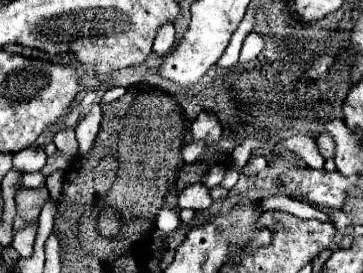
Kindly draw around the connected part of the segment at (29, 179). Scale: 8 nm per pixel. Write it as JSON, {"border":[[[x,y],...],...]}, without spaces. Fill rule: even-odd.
{"border":[[[30,172],[30,174],[24,174],[24,180],[21,180],[21,183],[18,187],[26,186],[30,189],[40,188],[42,184],[46,182],[46,176],[42,172]]]}

